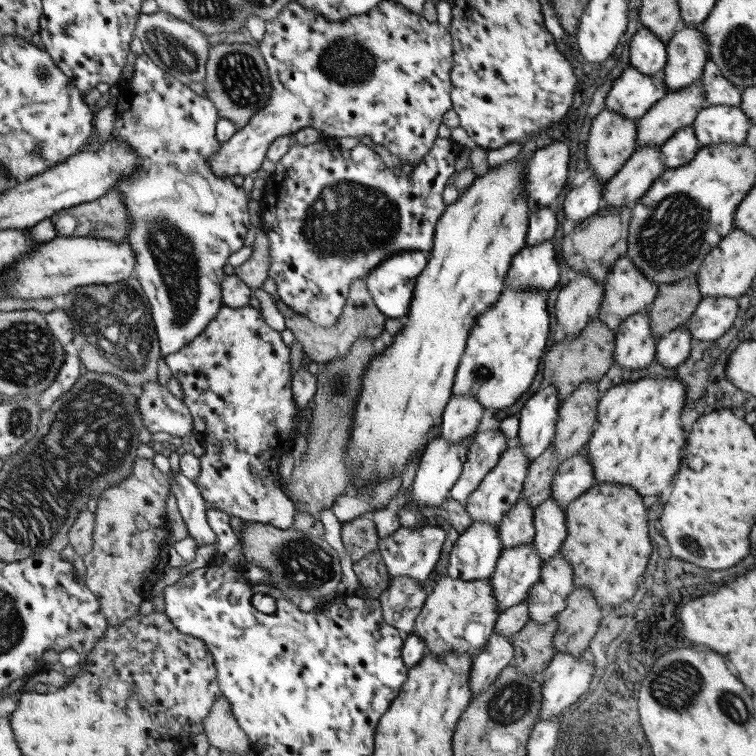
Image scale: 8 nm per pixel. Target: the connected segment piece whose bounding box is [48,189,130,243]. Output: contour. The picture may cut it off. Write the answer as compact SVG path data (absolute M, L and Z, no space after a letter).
M115 189L104 192L98 199L54 212L48 219L56 236L60 236L63 214L75 220L75 227L69 237L104 238L119 243L125 241L130 227L121 193Z

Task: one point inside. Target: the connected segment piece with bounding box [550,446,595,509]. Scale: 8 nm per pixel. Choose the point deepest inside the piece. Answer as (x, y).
(573, 476)

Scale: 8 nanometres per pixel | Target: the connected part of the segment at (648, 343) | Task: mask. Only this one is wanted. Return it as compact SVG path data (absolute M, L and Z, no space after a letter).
M646 310L636 312L614 329L612 362L625 370L639 370L654 362L657 337L649 331Z

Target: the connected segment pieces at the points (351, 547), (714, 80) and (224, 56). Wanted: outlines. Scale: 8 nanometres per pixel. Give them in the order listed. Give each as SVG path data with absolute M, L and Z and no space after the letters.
M369 515L357 516L340 526L341 543L352 563L376 551L377 534Z
M705 62L699 79L705 94L705 107L712 105L733 106L740 103L741 89L735 88L728 80L725 80L713 62Z
M217 44L209 48L203 80L204 97L216 109L218 119L227 119L241 128L253 114L261 112L271 96L269 73L258 48L249 44Z

